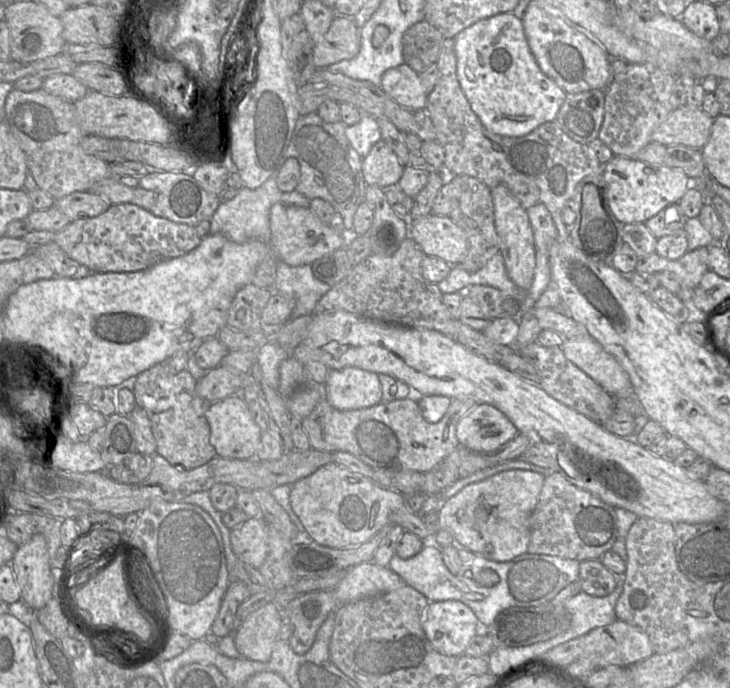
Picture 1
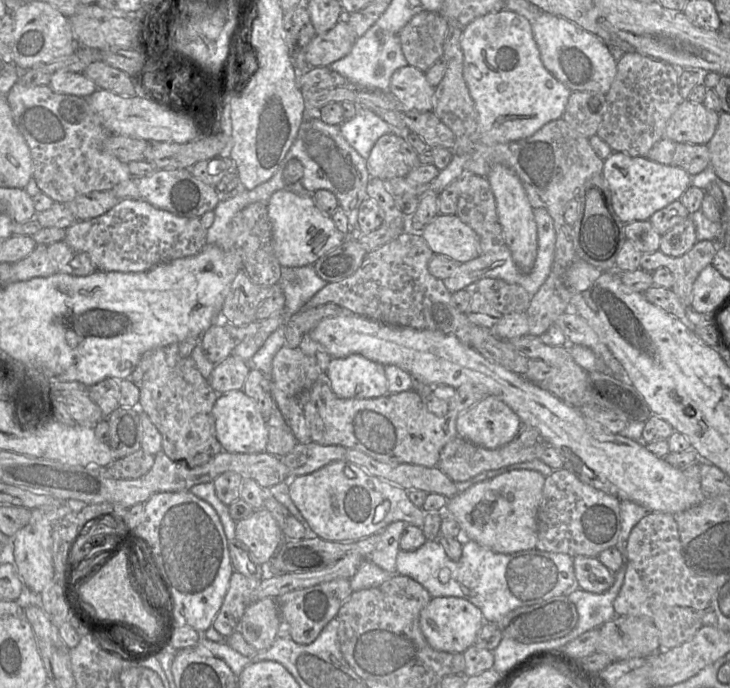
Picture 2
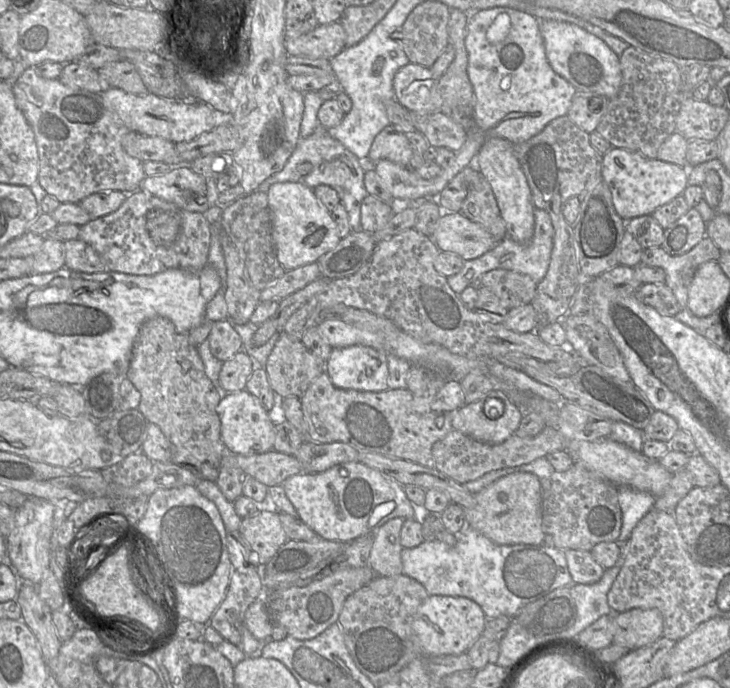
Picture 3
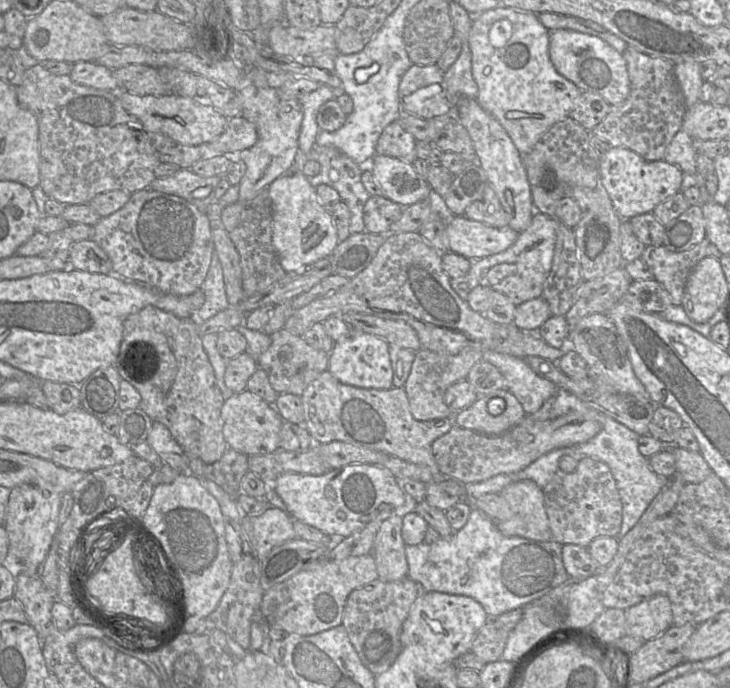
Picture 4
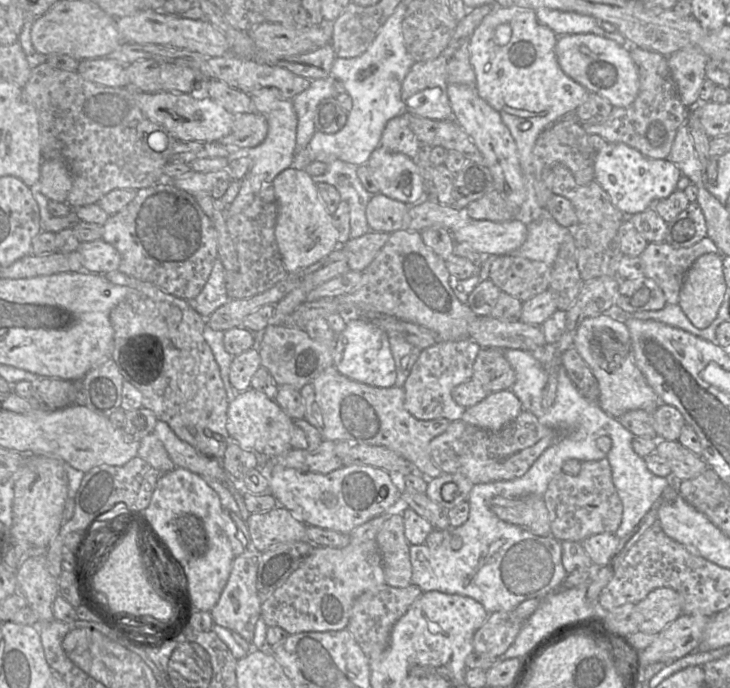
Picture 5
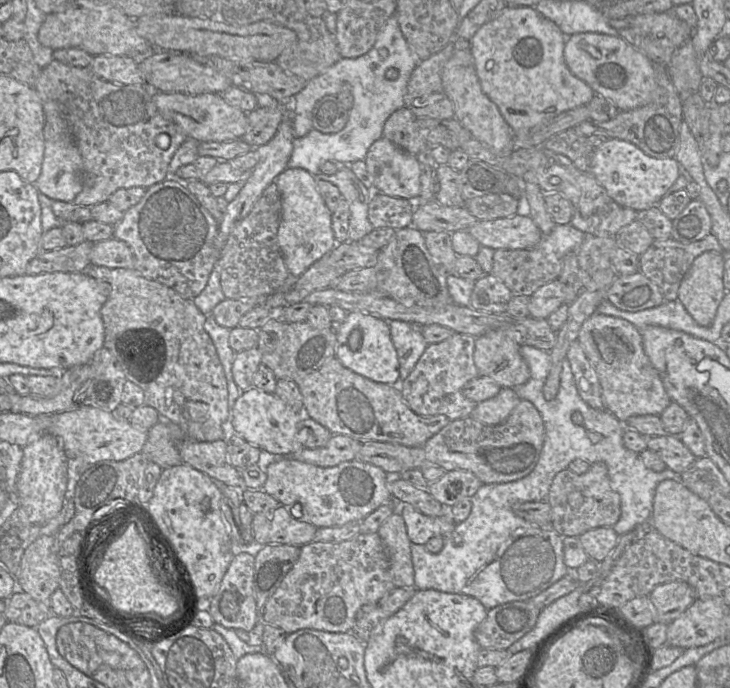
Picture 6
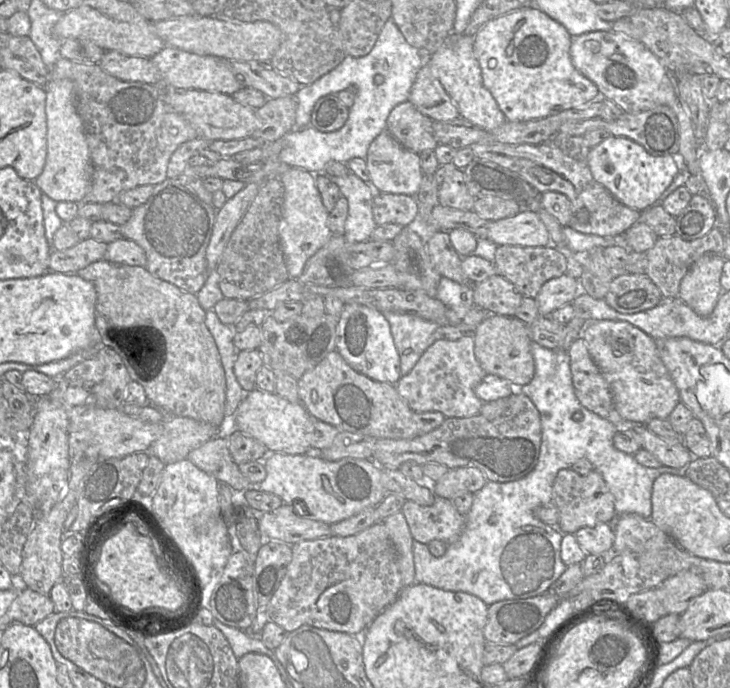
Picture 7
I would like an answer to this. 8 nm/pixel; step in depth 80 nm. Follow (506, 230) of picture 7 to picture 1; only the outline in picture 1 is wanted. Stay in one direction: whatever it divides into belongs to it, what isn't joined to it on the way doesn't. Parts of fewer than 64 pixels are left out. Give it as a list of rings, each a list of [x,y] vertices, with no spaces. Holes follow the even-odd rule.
[[[431,213],[413,221],[409,237],[426,256],[439,257],[450,265],[460,264],[468,254],[467,235],[449,216]]]

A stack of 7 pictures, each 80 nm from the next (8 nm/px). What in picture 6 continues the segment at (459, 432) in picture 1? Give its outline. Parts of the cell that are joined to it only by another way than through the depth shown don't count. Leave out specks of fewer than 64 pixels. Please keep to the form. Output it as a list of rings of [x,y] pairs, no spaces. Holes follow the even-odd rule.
[[[501,388],[500,392],[476,405],[470,417],[486,425],[504,422],[521,399],[512,388]]]

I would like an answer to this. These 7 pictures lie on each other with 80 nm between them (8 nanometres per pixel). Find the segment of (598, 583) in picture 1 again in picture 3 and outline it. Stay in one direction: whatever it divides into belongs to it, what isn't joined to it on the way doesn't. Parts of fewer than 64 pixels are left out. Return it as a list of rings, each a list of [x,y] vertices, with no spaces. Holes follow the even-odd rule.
[[[568,549],[564,553],[573,584],[593,584],[602,578],[605,569],[594,560],[591,552]]]

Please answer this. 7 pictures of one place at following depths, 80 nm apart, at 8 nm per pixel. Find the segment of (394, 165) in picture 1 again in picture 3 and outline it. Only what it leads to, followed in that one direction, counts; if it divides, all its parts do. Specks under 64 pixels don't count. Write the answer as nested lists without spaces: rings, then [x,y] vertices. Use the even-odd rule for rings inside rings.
[[[389,125],[375,137],[368,159],[371,164],[385,159],[409,167],[412,154],[413,148],[408,136],[393,125]]]

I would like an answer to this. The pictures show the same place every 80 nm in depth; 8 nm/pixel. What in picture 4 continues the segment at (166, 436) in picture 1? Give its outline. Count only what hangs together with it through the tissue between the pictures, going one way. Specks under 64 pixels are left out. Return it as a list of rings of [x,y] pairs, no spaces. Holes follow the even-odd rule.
[[[146,306],[129,315],[123,322],[123,337],[114,366],[121,379],[131,383],[140,393],[139,408],[153,422],[164,424],[181,446],[188,457],[188,472],[199,479],[215,482],[237,501],[238,495],[242,492],[229,486],[220,467],[220,460],[228,449],[223,436],[224,421],[221,417],[221,408],[225,400],[216,382],[214,369],[203,348],[196,318],[178,318],[154,306]]]

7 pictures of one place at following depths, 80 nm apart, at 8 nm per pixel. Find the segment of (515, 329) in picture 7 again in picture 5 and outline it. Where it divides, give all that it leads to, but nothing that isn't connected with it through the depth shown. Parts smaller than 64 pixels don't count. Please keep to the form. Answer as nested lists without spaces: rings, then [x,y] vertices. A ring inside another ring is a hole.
[[[481,348],[475,359],[471,379],[488,393],[510,390],[516,381],[515,372],[505,358],[504,350]]]

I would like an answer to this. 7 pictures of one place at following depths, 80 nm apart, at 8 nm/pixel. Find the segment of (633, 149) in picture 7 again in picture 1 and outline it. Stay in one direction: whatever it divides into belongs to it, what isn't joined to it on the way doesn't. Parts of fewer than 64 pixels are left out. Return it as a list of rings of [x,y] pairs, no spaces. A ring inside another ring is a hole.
[[[613,156],[603,165],[603,177],[608,184],[608,203],[616,219],[624,224],[645,223],[668,205],[679,203],[695,178],[690,178],[682,169],[661,164],[650,164],[635,158]]]

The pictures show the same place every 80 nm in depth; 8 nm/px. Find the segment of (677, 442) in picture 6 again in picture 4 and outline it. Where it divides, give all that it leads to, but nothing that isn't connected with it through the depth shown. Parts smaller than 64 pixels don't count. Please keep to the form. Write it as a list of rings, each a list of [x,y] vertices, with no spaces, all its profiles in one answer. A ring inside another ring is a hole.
[[[676,445],[668,447],[675,458],[676,473],[686,483],[700,483],[713,472],[699,451],[692,452]]]

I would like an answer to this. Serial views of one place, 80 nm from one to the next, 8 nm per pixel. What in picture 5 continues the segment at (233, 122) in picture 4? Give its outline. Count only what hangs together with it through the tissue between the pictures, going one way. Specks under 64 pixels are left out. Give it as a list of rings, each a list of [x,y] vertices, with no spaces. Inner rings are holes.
[[[257,113],[235,115],[235,121],[230,134],[218,142],[227,146],[253,148],[260,145],[266,138],[268,123],[266,118]]]

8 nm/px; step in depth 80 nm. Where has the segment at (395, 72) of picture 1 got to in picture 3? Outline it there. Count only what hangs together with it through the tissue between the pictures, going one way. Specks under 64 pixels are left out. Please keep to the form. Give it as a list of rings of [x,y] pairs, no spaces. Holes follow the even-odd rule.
[[[409,63],[394,76],[393,88],[395,99],[407,110],[417,113],[438,113],[441,111],[442,98],[438,91],[438,79],[435,79],[431,68]]]

